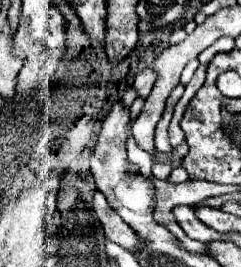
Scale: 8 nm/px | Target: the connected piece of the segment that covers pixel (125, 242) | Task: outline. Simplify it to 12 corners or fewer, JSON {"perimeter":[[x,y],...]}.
{"perimeter":[[99,190],[93,210],[105,236],[127,250],[143,244],[137,234],[113,212]]}

